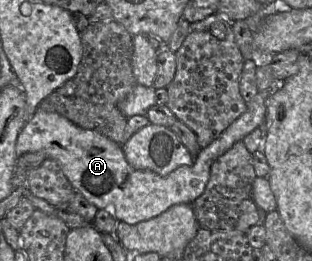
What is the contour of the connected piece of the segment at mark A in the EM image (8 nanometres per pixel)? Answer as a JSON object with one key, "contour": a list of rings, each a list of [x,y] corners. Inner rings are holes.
{"contour":[[[280,82],[259,92],[246,111],[209,146],[195,156],[192,166],[180,166],[167,176],[149,170],[138,170],[128,162],[122,146],[94,130],[81,128],[67,118],[40,107],[21,129],[16,142],[17,158],[30,152],[44,152],[55,160],[76,192],[81,193],[98,209],[108,211],[116,220],[128,224],[150,220],[177,204],[192,204],[201,196],[210,178],[214,161],[235,143],[265,122],[266,99],[280,87]]]}

